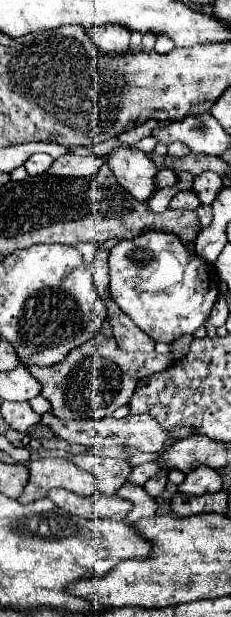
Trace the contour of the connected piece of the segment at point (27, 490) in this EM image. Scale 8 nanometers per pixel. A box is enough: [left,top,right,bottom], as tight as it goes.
[18,457,96,503]

